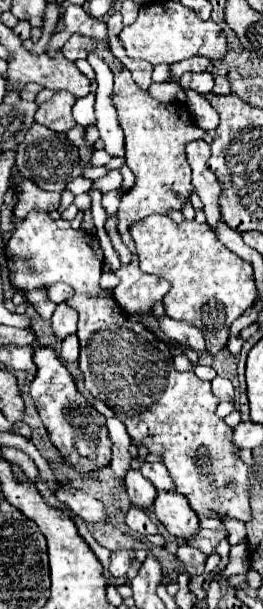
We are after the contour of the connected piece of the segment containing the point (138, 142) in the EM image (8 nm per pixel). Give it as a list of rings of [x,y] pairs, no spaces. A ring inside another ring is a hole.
[[[74,33],[66,45],[62,47],[62,53],[68,61],[76,61],[78,53],[96,53],[102,61],[108,61],[108,67],[114,73],[114,93],[112,101],[118,109],[118,121],[146,121],[146,131],[124,131],[124,149],[126,149],[126,165],[136,175],[134,187],[122,195],[120,209],[118,209],[118,233],[124,241],[124,245],[134,255],[134,241],[130,237],[130,223],[134,219],[162,213],[168,215],[172,209],[180,209],[184,201],[188,199],[192,191],[190,183],[190,165],[186,161],[184,145],[194,139],[204,139],[206,131],[198,129],[192,121],[188,107],[184,103],[160,103],[148,95],[148,91],[136,87],[136,81],[132,79],[130,71],[110,53],[110,47],[106,43],[98,43],[90,37]],[[150,123],[150,125],[148,125]],[[172,137],[172,141],[170,141]]]

